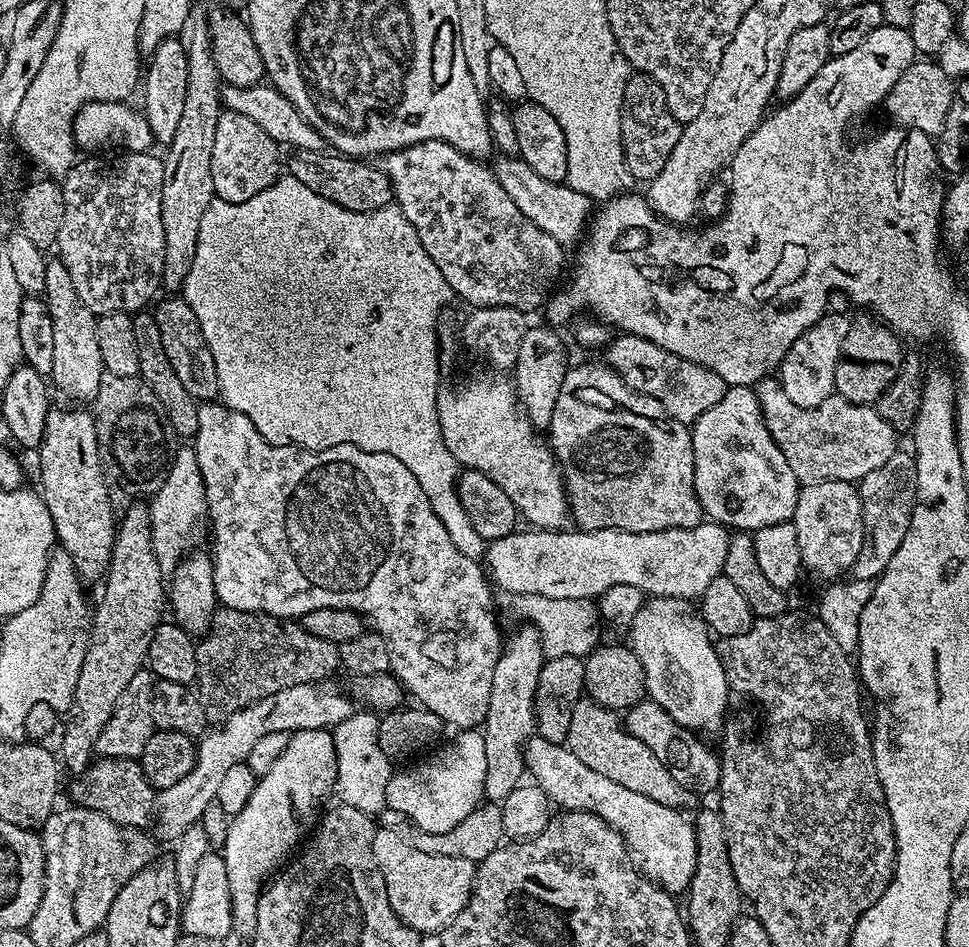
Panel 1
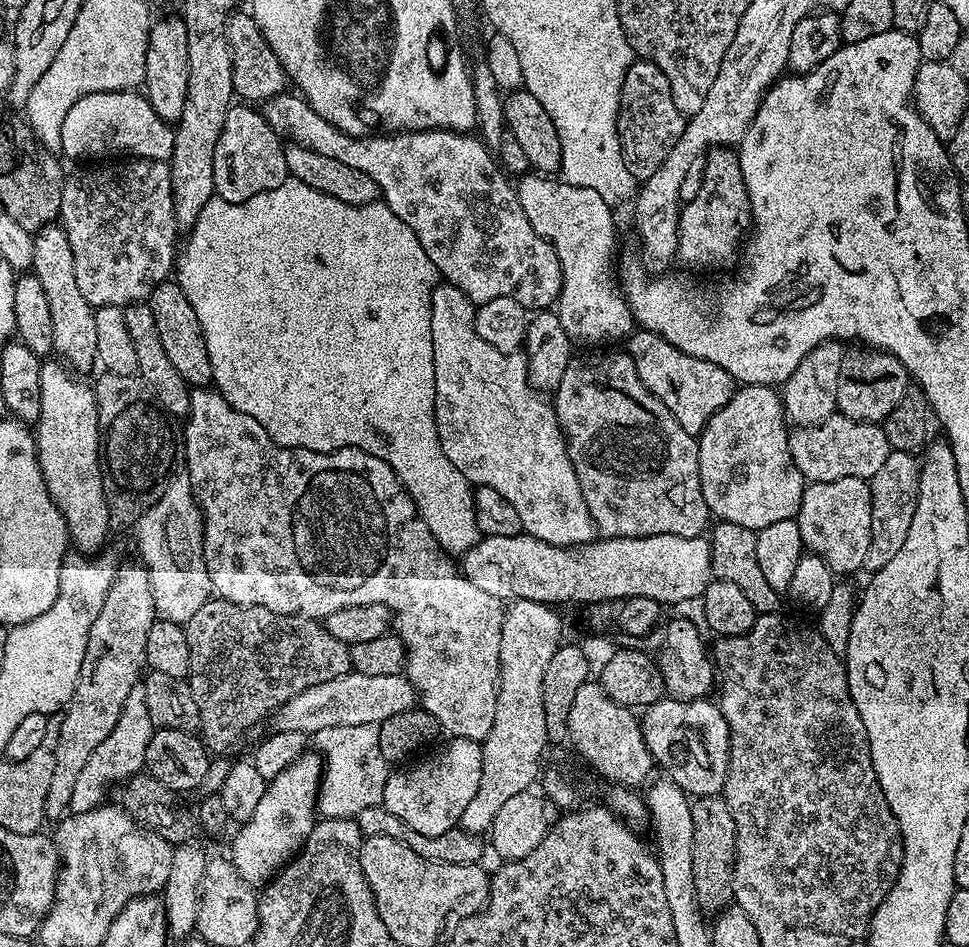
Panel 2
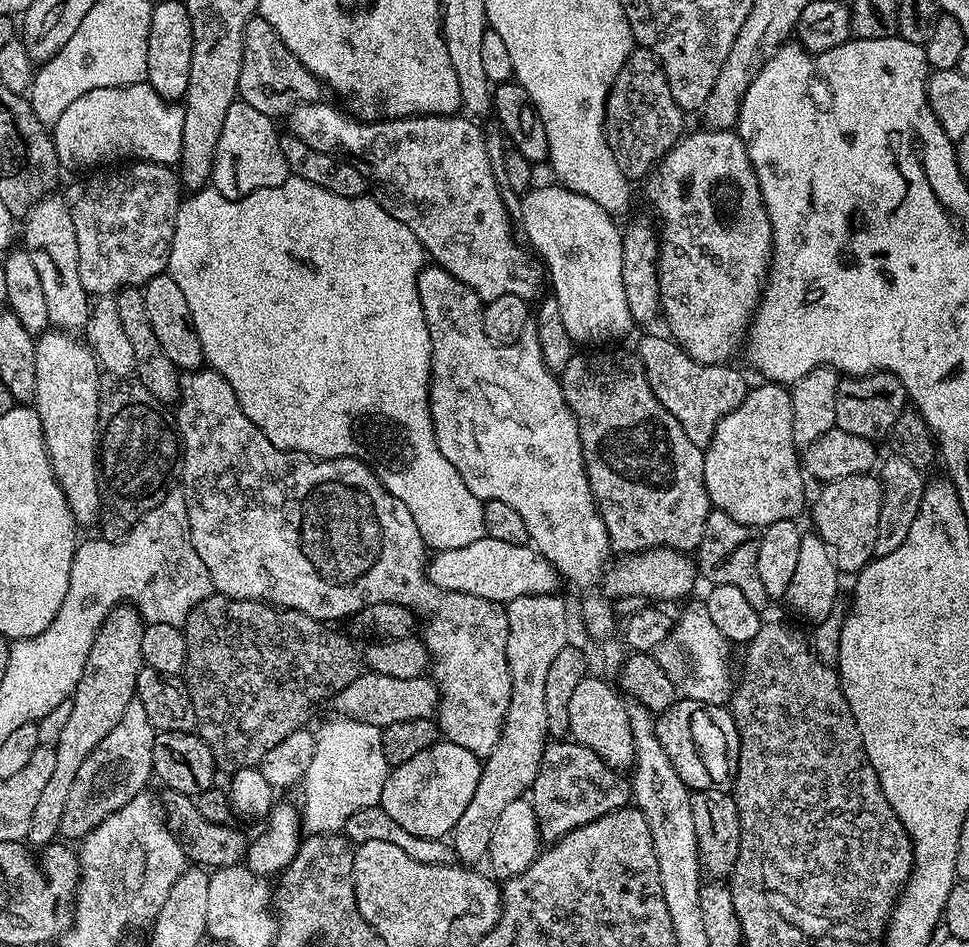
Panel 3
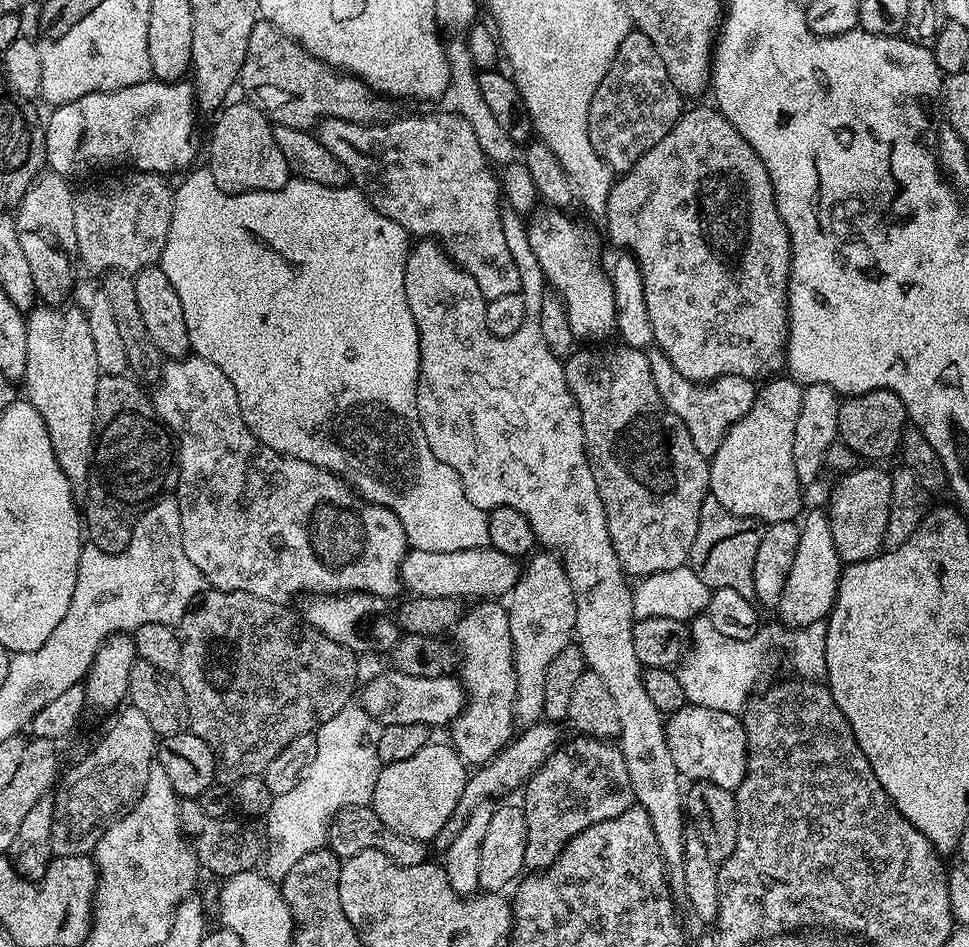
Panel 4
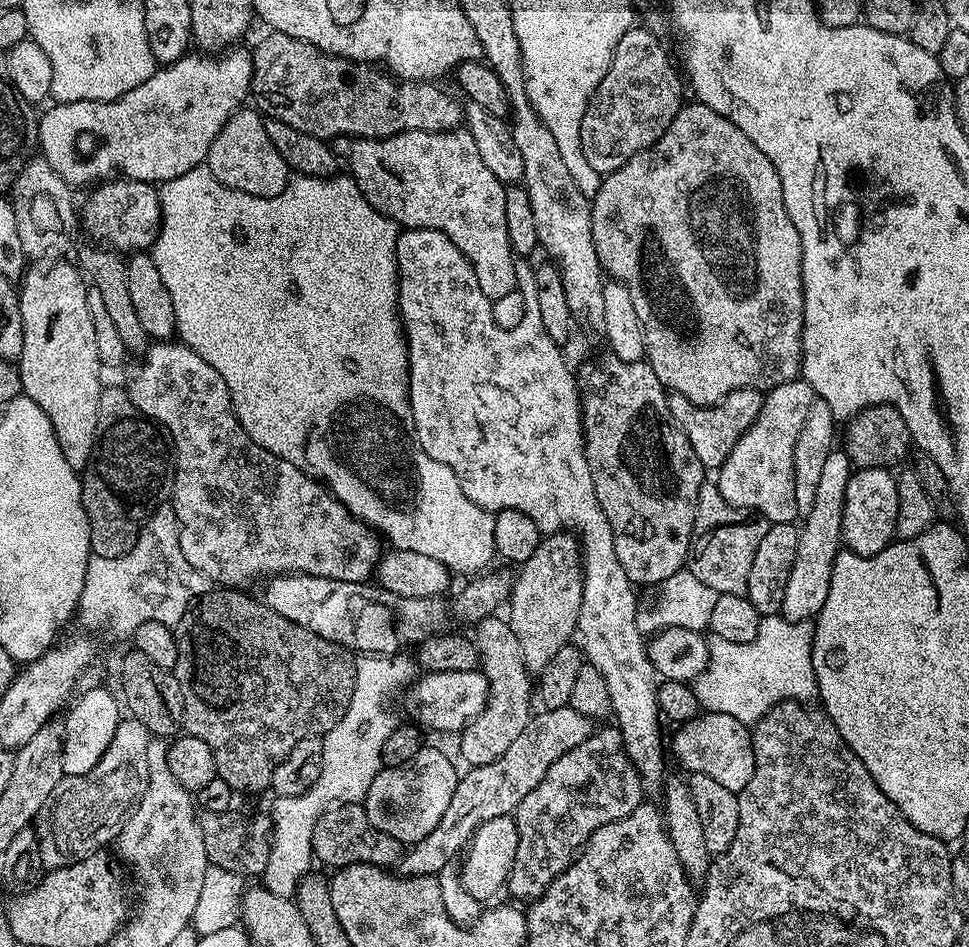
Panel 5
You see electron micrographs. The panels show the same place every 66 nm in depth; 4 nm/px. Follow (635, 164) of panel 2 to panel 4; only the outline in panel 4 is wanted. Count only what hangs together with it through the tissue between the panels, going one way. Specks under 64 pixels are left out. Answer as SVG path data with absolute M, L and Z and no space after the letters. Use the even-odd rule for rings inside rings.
M628 32L592 99L588 119L592 144L605 164L612 167L613 173L626 173L646 150L658 146L658 142L670 134L682 115L680 103L680 91L674 86L666 62L662 62L662 54L658 54L654 42L641 32Z

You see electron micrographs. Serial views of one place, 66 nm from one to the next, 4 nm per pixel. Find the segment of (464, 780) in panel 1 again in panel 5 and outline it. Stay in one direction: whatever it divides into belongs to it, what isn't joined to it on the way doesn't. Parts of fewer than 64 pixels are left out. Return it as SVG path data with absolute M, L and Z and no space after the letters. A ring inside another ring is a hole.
M425 746L408 764L381 767L379 774L370 782L370 790L362 801L366 810L366 818L382 830L382 834L390 834L390 838L398 838L401 845L416 844L434 826L438 826L442 814L446 814L446 806L450 806L450 798L454 798L454 790L458 779L458 771L452 760L444 752Z

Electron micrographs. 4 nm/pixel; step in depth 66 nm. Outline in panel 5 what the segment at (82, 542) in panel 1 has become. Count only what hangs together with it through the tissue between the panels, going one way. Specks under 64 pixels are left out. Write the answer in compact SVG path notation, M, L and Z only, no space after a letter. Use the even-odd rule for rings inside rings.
M60 258L55 262L33 263L19 281L22 354L18 367L23 395L38 402L38 406L42 406L42 414L50 418L54 438L58 438L58 446L62 446L66 462L70 462L74 469L84 470L94 450L98 430L102 365L98 346L94 343L90 306L86 306L89 285L81 269L66 261Z

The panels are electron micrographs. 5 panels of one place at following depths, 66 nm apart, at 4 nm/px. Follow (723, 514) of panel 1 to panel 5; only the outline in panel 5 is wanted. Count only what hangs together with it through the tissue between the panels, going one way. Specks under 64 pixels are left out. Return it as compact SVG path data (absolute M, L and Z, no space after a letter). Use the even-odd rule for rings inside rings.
M802 378L787 380L767 389L758 418L738 438L730 458L718 470L715 484L728 504L743 508L752 514L765 516L774 524L791 524L797 519L794 502L794 445L802 426L806 426L806 414L817 400L810 382Z

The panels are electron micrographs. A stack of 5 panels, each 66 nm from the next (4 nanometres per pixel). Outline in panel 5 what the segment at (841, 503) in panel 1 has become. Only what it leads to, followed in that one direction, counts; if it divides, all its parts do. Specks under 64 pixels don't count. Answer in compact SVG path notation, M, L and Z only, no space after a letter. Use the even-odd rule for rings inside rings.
M861 468L853 471L846 486L846 498L842 506L843 547L859 556L878 554L897 539L898 522L898 476L886 468Z

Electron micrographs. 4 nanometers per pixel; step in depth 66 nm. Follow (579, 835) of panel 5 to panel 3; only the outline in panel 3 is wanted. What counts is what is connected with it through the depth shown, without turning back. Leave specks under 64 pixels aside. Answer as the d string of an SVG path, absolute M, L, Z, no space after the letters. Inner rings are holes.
M560 738L544 746L540 769L530 789L530 799L540 820L541 841L555 842L576 828L619 808L629 807L632 786L627 775L602 762L594 750L571 738Z

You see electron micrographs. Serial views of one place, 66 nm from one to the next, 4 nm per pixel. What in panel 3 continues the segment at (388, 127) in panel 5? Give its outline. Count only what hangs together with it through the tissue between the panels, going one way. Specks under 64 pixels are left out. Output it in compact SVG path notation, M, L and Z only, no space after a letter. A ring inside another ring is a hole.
M257 14L246 26L244 31L244 53L242 54L242 70L238 78L239 99L245 100L254 110L262 110L262 114L273 118L287 117L303 104L314 104L321 99L322 85L320 79L278 38L274 26L266 22L263 16Z

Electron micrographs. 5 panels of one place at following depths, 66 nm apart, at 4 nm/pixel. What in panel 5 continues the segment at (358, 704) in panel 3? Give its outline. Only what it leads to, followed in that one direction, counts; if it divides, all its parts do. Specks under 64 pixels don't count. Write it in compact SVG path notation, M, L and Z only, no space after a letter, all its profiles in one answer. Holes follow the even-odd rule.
M480 670L429 672L407 685L403 696L409 721L415 722L426 730L433 728L436 732L459 734L463 732L465 726L474 722L474 718L478 718L478 714L482 714L488 701L488 680Z

